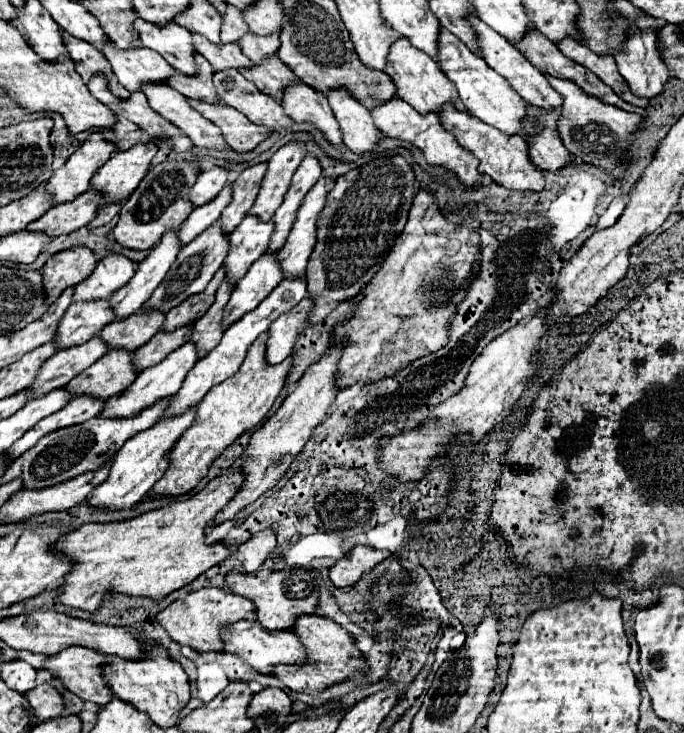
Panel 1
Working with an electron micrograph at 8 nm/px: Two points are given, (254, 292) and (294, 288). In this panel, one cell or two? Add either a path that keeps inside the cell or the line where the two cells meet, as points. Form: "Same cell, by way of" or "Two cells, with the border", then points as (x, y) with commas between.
Two cells, with the border (224, 331), (244, 317), (246, 313), (256, 309), (283, 279)

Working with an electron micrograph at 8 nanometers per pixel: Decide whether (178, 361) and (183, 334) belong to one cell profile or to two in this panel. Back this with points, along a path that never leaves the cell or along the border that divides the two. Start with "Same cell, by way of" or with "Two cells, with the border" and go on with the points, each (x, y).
Two cells, with the border (137, 374), (140, 374), (144, 369), (148, 369), (148, 367), (157, 365), (161, 360), (170, 355), (171, 352), (190, 342)

